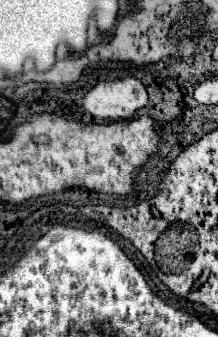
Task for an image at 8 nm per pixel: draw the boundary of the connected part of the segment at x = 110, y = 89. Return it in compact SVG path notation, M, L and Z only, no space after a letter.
M135 77L103 79L85 97L83 107L99 121L127 121L147 105L147 91Z

